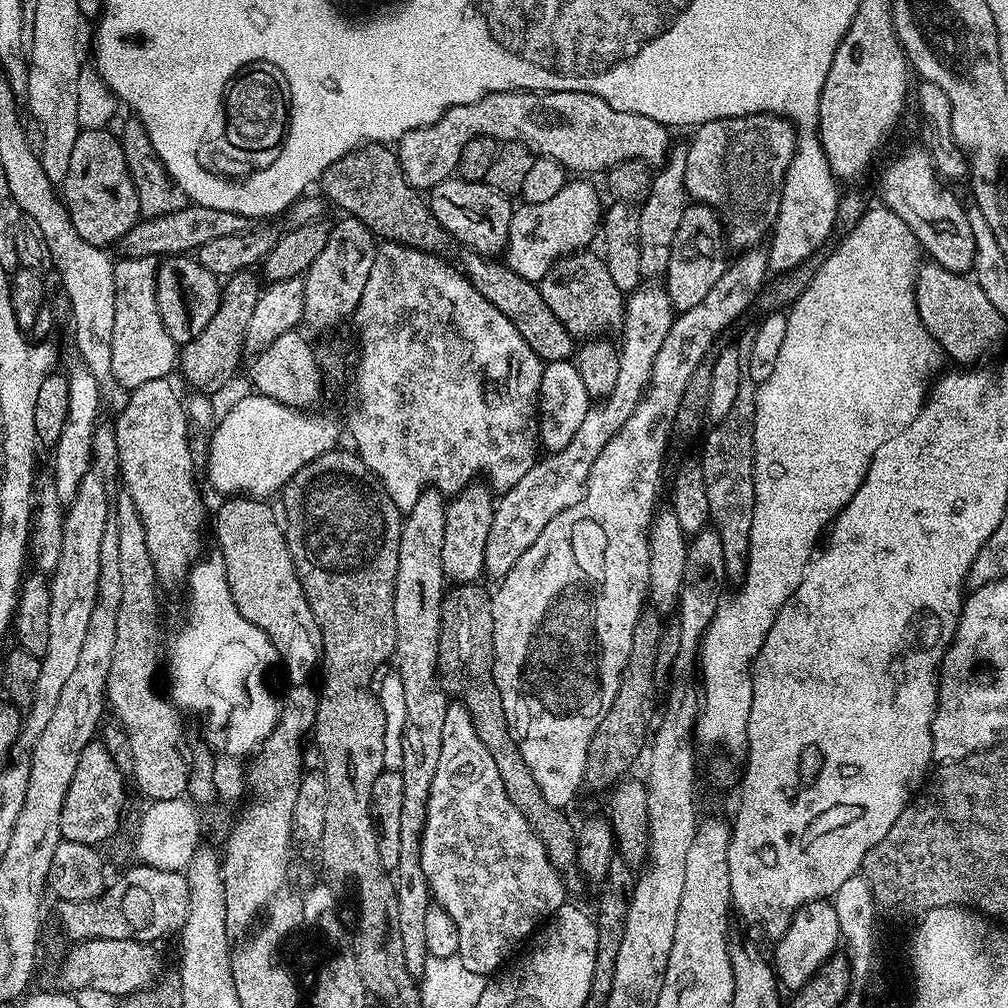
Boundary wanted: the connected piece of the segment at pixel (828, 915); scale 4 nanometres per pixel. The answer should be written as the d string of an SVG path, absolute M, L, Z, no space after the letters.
M831 899L811 900L808 904L802 904L792 915L790 926L786 926L784 933L775 941L774 971L777 981L785 989L804 988L809 978L824 965L825 960L837 951L836 943L841 943L841 940L838 910Z

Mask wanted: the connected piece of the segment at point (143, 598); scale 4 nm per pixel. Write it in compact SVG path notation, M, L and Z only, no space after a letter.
M126 491L114 500L114 523L118 526L118 571L122 574L122 602L118 602L118 626L114 630L114 658L110 661L106 704L116 715L124 736L128 739L128 756L132 759L132 772L140 792L153 800L179 800L188 790L189 761L184 761L180 749L180 720L171 699L160 697L155 688L156 671L162 668L162 640L160 644L160 600L156 597L158 581L154 564L150 562L150 550L146 550L146 526L134 506L134 498Z

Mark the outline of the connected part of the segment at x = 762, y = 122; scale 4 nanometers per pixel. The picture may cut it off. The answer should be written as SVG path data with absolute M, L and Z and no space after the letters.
M755 112L749 116L727 116L711 120L695 129L696 137L686 148L684 185L695 203L708 204L724 225L726 240L736 250L755 248L760 239L771 233L780 213L780 195L784 189L784 175L796 153L797 129L792 121L770 112Z

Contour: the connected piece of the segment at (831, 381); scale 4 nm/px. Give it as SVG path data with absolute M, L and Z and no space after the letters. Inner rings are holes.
M883 206L869 207L864 213L862 224L863 226L853 227L849 231L852 233L824 261L822 259L819 261L814 278L806 286L806 290L787 309L788 325L782 350L774 362L774 370L770 370L770 378L758 384L756 389L754 455L752 455L752 485L756 505L750 532L748 562L738 588L746 590L748 587L748 592L756 592L756 600L772 600L772 592L792 592L794 582L800 579L804 569L813 559L812 539L821 535L833 523L834 517L840 509L848 505L858 486L862 486L864 475L868 473L868 467L878 446L882 446L882 442L889 440L896 432L901 432L919 414L926 399L926 389L930 384L928 375L939 366L940 356L942 357L937 337L933 336L928 327L920 321L916 305L916 277L918 265L921 263L920 256L922 257L919 242L906 226L906 222L902 222L898 214ZM756 576L770 580L770 584L756 584Z

